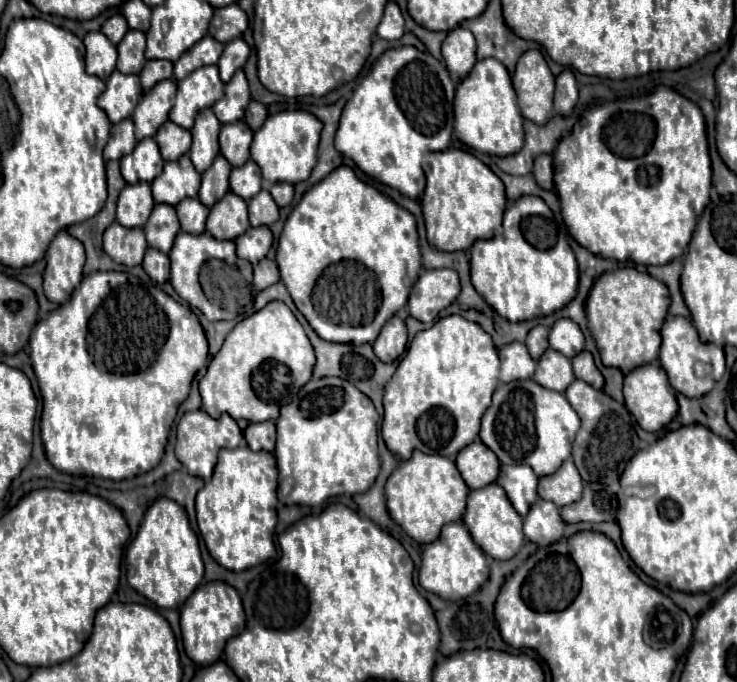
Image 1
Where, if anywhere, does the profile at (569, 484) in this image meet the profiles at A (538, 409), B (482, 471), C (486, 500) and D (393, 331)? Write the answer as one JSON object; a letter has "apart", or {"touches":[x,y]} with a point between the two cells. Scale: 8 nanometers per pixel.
{"A":{"touches":[556,468]},"B":"apart","C":"apart","D":"apart"}

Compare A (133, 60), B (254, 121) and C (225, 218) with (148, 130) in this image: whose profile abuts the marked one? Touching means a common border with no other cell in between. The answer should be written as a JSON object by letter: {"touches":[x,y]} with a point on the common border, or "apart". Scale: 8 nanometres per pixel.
{"A":"apart","B":"apart","C":"apart"}

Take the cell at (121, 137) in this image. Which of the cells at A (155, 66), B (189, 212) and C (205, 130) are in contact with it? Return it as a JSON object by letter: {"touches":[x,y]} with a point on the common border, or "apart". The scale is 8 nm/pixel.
{"A":"apart","B":"apart","C":"apart"}

